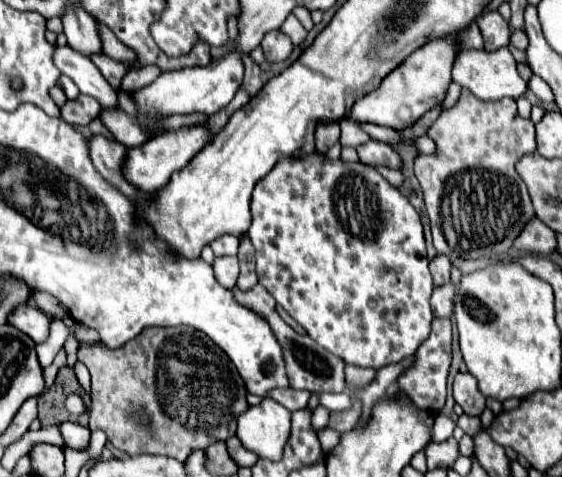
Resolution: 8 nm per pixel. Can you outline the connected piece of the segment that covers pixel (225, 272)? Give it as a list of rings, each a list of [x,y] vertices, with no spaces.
[[[236,256],[216,258],[214,264],[212,264],[212,268],[214,268],[216,280],[224,288],[234,288],[236,286],[236,278],[238,278],[238,258]]]

